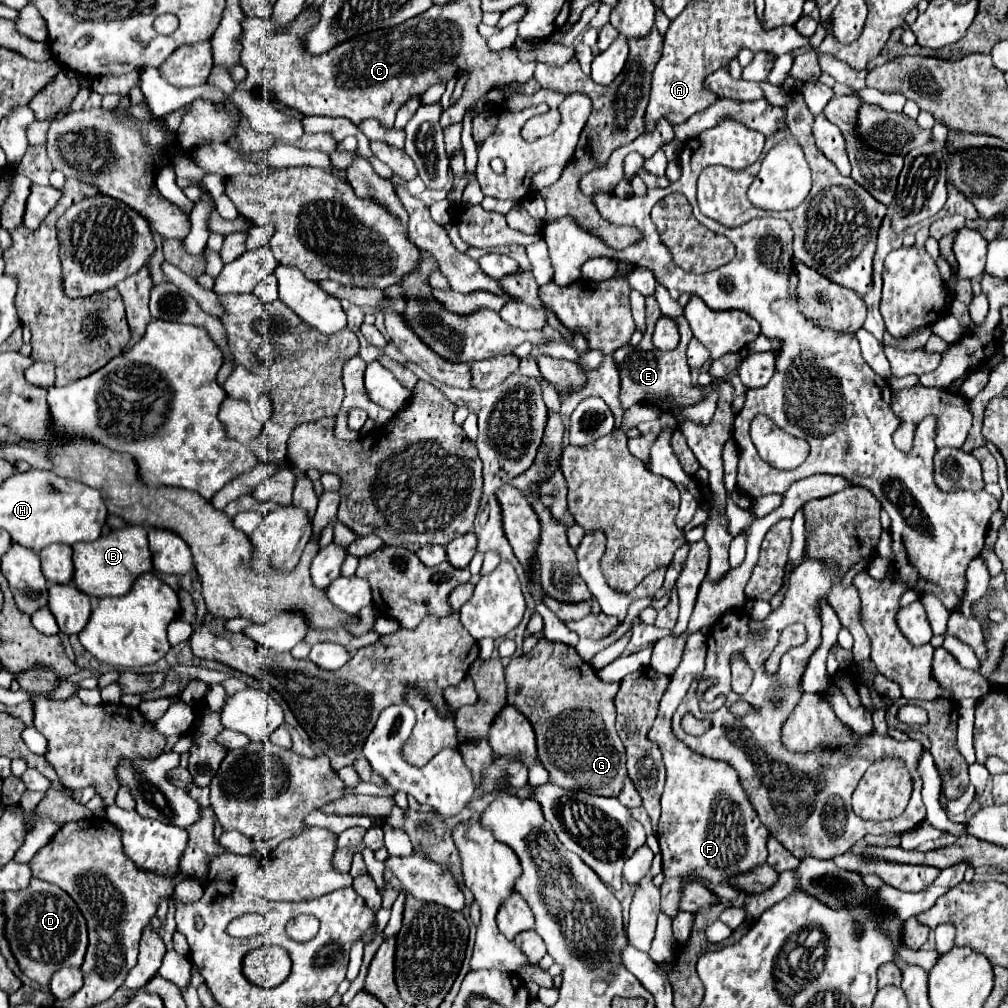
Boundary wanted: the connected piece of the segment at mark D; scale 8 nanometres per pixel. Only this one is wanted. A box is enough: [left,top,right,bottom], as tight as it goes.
[4,881,88,987]

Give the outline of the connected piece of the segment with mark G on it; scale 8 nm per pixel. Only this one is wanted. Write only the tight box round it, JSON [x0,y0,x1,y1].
[506,639,626,797]

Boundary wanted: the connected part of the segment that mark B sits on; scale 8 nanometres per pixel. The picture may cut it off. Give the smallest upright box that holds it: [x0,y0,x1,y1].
[72,525,152,597]

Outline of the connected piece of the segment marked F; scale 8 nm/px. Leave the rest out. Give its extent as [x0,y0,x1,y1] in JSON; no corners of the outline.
[650,631,770,919]

